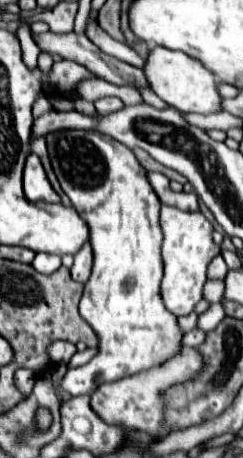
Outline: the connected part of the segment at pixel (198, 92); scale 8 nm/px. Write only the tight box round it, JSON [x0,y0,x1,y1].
[143,46,221,114]

